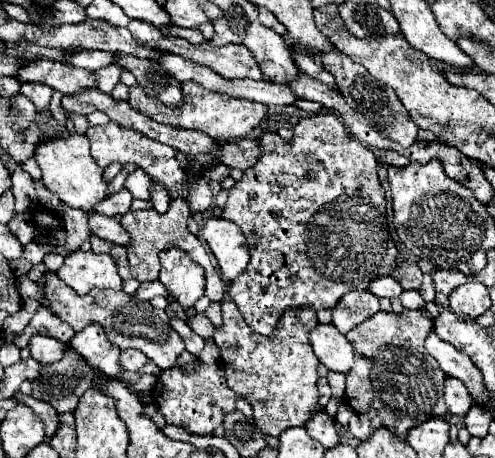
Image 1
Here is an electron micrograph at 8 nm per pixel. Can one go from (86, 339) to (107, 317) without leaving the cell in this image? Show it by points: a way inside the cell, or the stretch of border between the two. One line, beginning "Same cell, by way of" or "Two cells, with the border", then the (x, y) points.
Two cells, with the border (76, 333), (81, 332), (87, 326), (99, 324), (105, 330), (109, 342), (116, 344), (122, 351)

